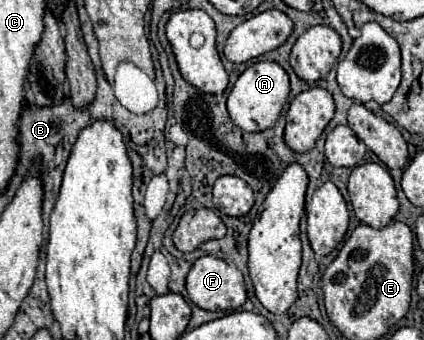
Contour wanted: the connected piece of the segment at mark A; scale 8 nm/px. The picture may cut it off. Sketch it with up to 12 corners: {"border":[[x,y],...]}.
{"border":[[273,61],[247,67],[227,111],[247,131],[275,125],[289,77]]}

